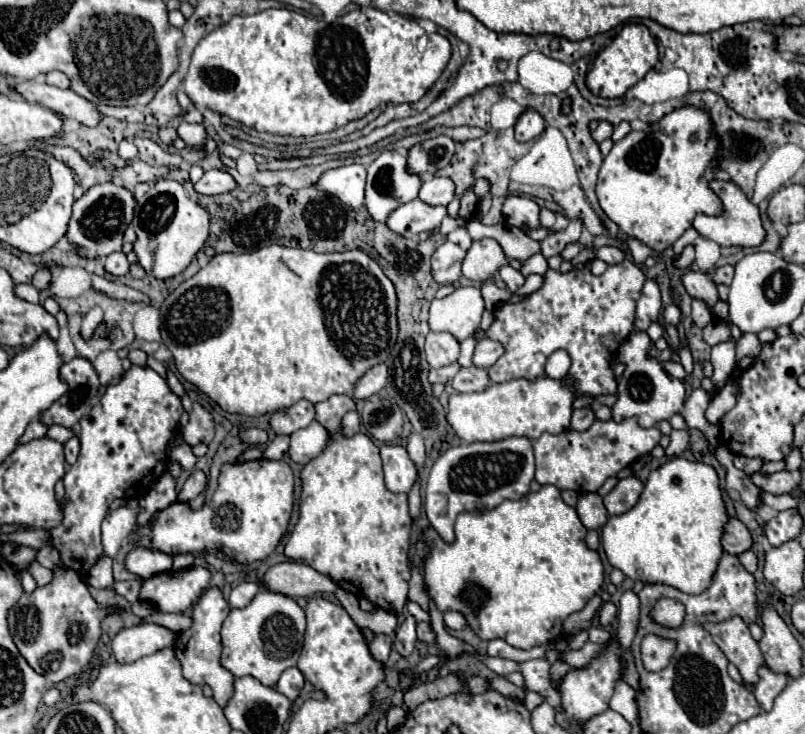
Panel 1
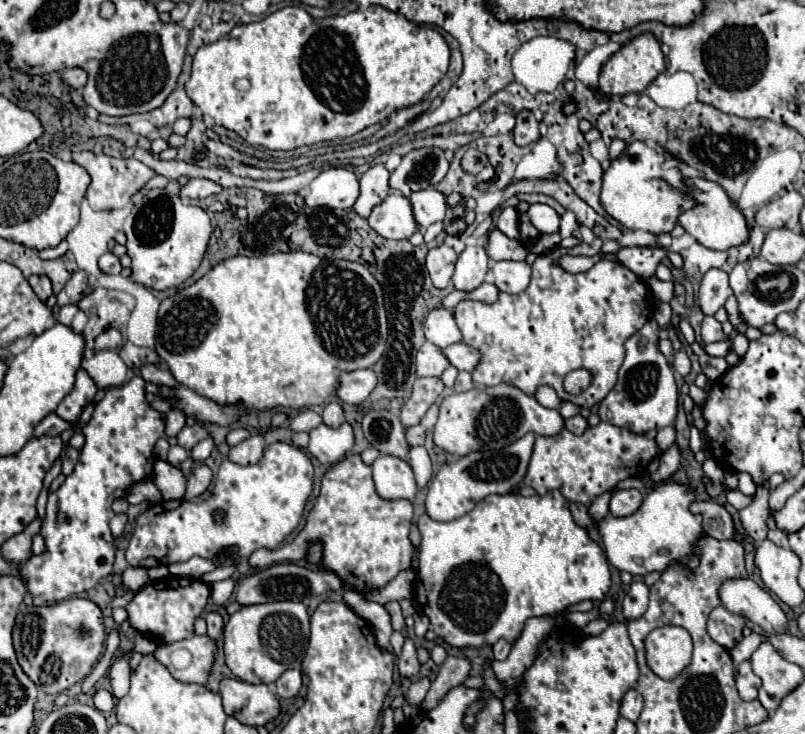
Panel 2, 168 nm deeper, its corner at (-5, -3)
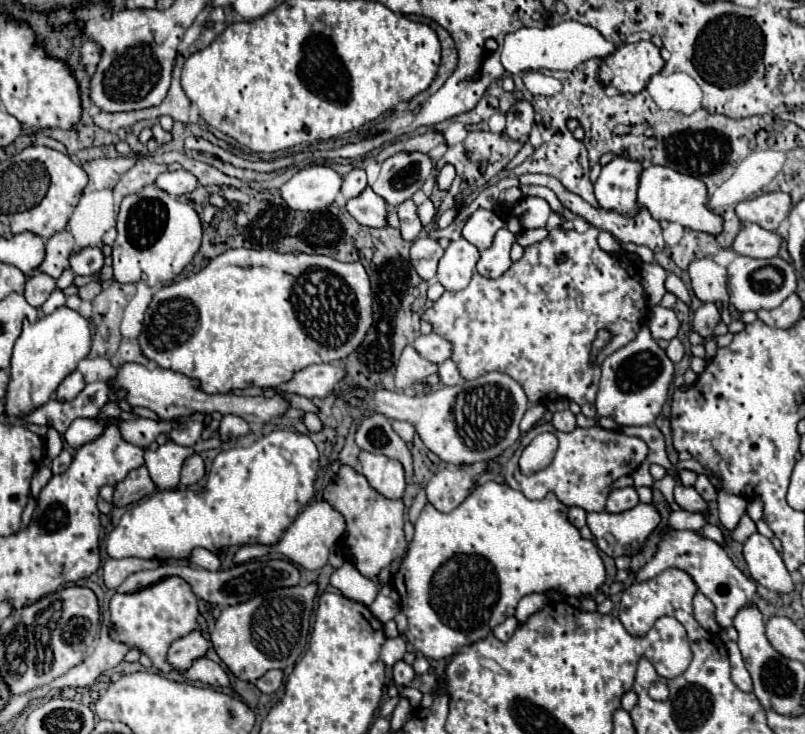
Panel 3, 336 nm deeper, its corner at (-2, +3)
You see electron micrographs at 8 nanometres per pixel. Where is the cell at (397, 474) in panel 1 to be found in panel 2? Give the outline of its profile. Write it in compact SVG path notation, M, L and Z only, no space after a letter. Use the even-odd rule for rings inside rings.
M379 456L373 464L375 490L383 500L413 500L417 486L413 470L407 462L395 456Z

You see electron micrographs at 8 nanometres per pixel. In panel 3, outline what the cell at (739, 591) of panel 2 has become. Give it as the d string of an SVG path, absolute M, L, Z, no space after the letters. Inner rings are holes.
M664 530L664 540L658 542L658 554L640 572L636 572L634 582L646 582L646 580L658 576L666 568L680 568L680 570L688 572L694 578L698 590L714 602L716 620L718 620L722 630L732 624L734 614L738 614L738 610L742 610L742 606L752 606L756 596L758 596L756 582L752 582L748 576L744 576L734 566L734 562L728 558L724 548L718 546L716 542L712 542L712 540L700 538L692 530L670 532L670 534Z

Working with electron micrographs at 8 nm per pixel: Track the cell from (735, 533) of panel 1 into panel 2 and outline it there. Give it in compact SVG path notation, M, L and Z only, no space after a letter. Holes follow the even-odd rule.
M695 500L695 502L691 502L689 510L693 514L701 514L701 518L703 518L703 532L707 536L713 536L717 540L735 538L733 520L731 520L729 512L723 506L719 506L717 502L713 502L713 500L709 500L709 502Z

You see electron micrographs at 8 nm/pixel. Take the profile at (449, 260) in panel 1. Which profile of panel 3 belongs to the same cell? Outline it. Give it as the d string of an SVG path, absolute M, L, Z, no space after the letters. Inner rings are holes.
M418 238L410 248L410 262L422 280L434 280L444 248L434 238Z

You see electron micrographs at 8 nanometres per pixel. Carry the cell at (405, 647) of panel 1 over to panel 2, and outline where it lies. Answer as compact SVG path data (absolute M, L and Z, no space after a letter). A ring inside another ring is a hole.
M405 640L405 646L403 646L403 652L397 660L397 668L399 668L399 674L403 678L409 678L413 680L417 674L419 674L419 662L417 662L417 654L415 654L415 644L413 640Z

